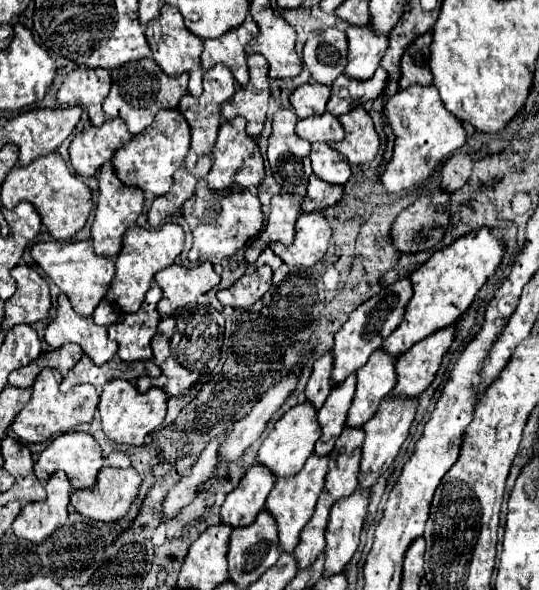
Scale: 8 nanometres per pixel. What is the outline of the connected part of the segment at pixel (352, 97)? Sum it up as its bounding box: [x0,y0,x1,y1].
[327,67,387,117]

